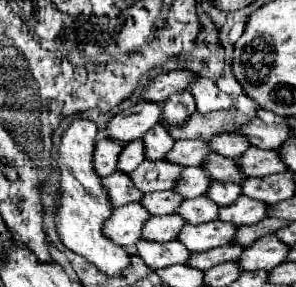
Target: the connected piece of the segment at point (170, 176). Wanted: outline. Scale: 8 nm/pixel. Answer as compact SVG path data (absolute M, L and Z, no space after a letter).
M143 160L141 166L137 166L137 170L131 172L131 178L141 192L171 190L177 186L183 170L185 170L183 166L177 166L167 160L159 160L159 162Z

